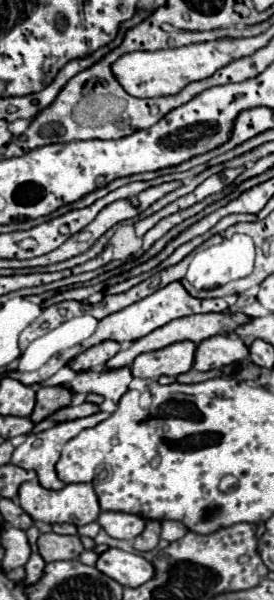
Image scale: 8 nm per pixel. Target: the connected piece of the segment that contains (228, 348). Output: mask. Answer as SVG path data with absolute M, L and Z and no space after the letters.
M213 335L213 339L205 339L199 343L193 369L197 371L221 369L245 357L249 357L249 345L245 345L243 339L229 335Z

